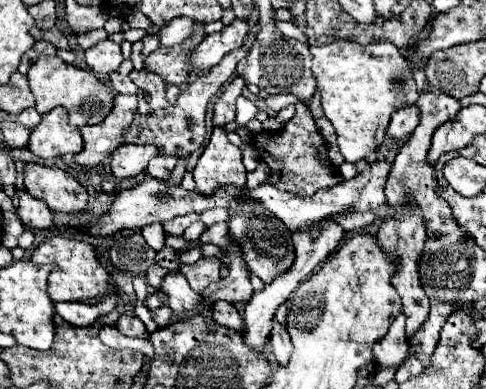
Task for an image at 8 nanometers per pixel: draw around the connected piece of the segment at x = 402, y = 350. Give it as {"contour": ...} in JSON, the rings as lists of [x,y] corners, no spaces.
{"contour":[[[399,313],[393,319],[393,325],[389,327],[387,335],[381,341],[377,341],[373,351],[375,351],[375,361],[381,367],[403,365],[403,361],[407,357],[407,351],[409,351],[407,333],[405,333],[405,315],[403,313]]]}

